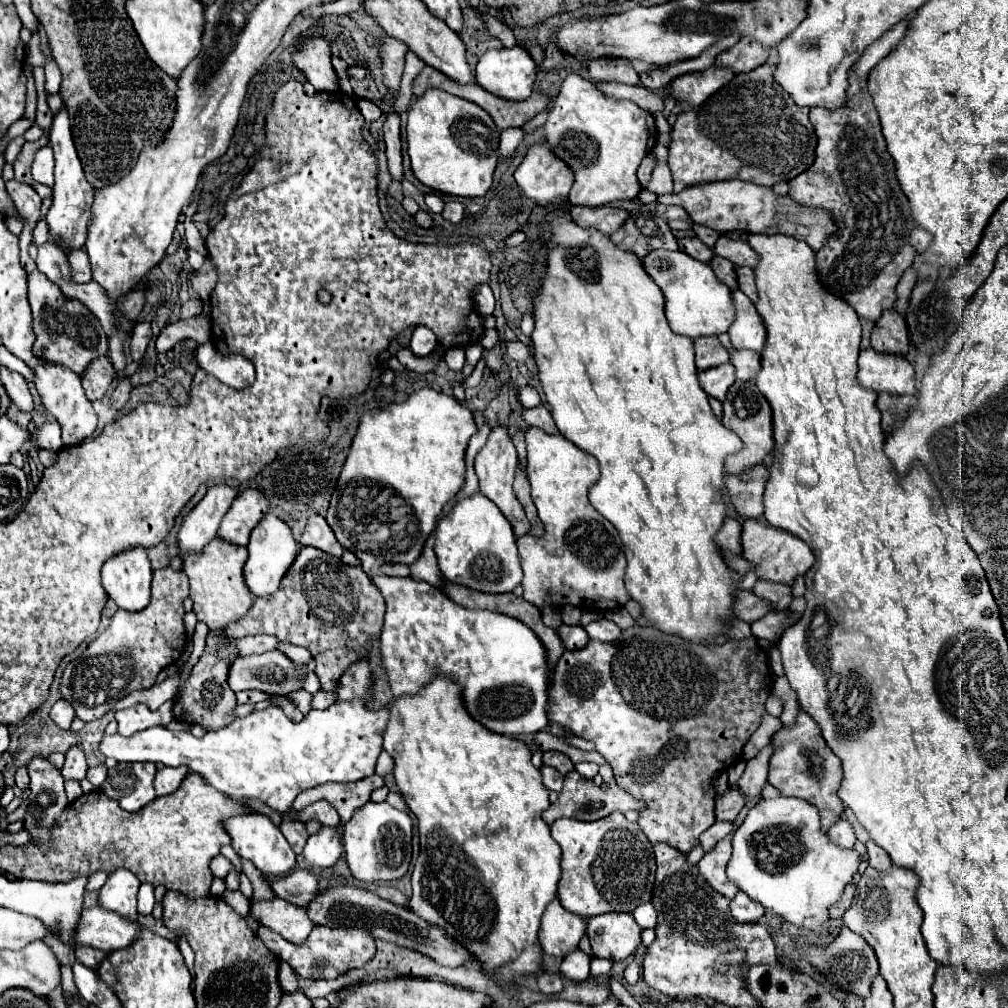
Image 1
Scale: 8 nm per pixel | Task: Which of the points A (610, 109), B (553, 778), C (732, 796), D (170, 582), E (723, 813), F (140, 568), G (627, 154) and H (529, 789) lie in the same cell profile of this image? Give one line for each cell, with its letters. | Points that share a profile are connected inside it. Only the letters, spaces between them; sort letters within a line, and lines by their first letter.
A G
B
C E
D
F
H

